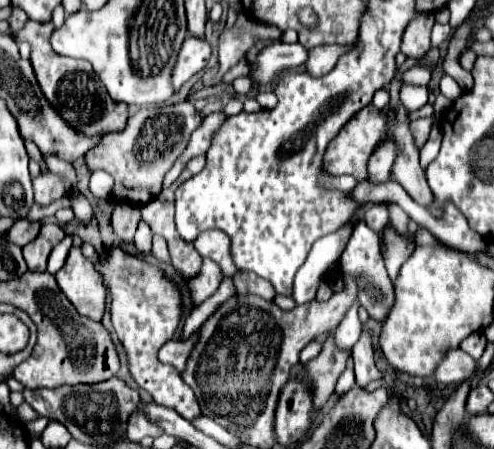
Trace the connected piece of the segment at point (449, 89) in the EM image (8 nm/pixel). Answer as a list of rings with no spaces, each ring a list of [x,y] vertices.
[[[442,75],[440,79],[440,91],[448,97],[448,99],[458,99],[462,95],[460,85],[450,77],[450,75]]]

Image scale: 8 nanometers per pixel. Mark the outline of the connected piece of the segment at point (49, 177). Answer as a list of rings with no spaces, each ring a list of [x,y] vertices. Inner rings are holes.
[[[44,171],[38,177],[32,177],[32,183],[34,183],[34,201],[40,205],[48,205],[66,195],[64,177],[52,171]]]

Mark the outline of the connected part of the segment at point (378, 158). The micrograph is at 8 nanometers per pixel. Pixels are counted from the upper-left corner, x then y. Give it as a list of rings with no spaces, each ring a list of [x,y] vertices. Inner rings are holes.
[[[386,141],[384,145],[380,145],[380,149],[376,149],[372,161],[368,163],[368,171],[370,171],[370,181],[380,183],[386,181],[392,169],[392,163],[396,159],[396,145],[394,141]]]

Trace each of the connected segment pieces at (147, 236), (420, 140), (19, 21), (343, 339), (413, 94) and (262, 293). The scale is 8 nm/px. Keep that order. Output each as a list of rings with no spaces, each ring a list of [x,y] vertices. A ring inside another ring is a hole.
[[[140,221],[136,231],[136,237],[134,237],[134,243],[138,247],[138,251],[142,255],[148,255],[150,253],[150,245],[152,245],[152,232],[150,227],[144,221]]]
[[[428,117],[428,119],[416,119],[416,121],[412,121],[412,133],[414,133],[414,137],[416,137],[416,145],[424,145],[426,143],[426,139],[428,139],[428,133],[430,133],[430,127],[432,127],[432,117]]]
[[[10,5],[10,7],[12,7],[12,13],[10,13],[10,17],[8,17],[8,23],[10,23],[10,31],[16,31],[16,29],[24,27],[24,23],[28,21],[28,17],[26,17],[26,13],[20,11],[18,7],[14,7],[14,5]]]
[[[354,305],[348,313],[346,313],[346,317],[344,317],[344,321],[336,327],[336,331],[334,331],[334,341],[336,341],[336,345],[338,345],[338,349],[342,349],[342,351],[350,351],[352,347],[354,347],[354,343],[358,341],[358,337],[360,337],[360,333],[362,333],[362,321],[358,319],[358,311],[356,311],[358,307]]]
[[[406,83],[406,85],[402,85],[402,89],[400,89],[400,99],[404,101],[406,109],[416,111],[416,109],[420,109],[422,105],[428,103],[428,87]]]
[[[236,273],[234,287],[236,287],[236,295],[258,295],[266,301],[272,301],[276,295],[270,281],[264,281],[254,273]]]

